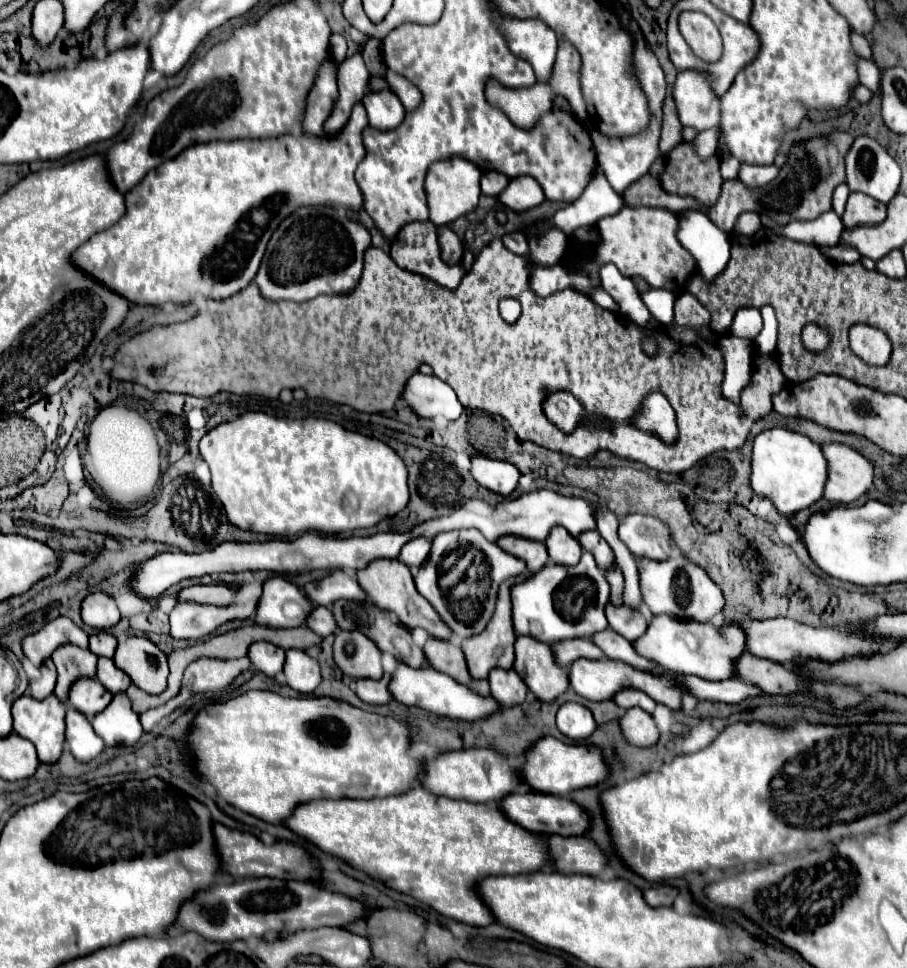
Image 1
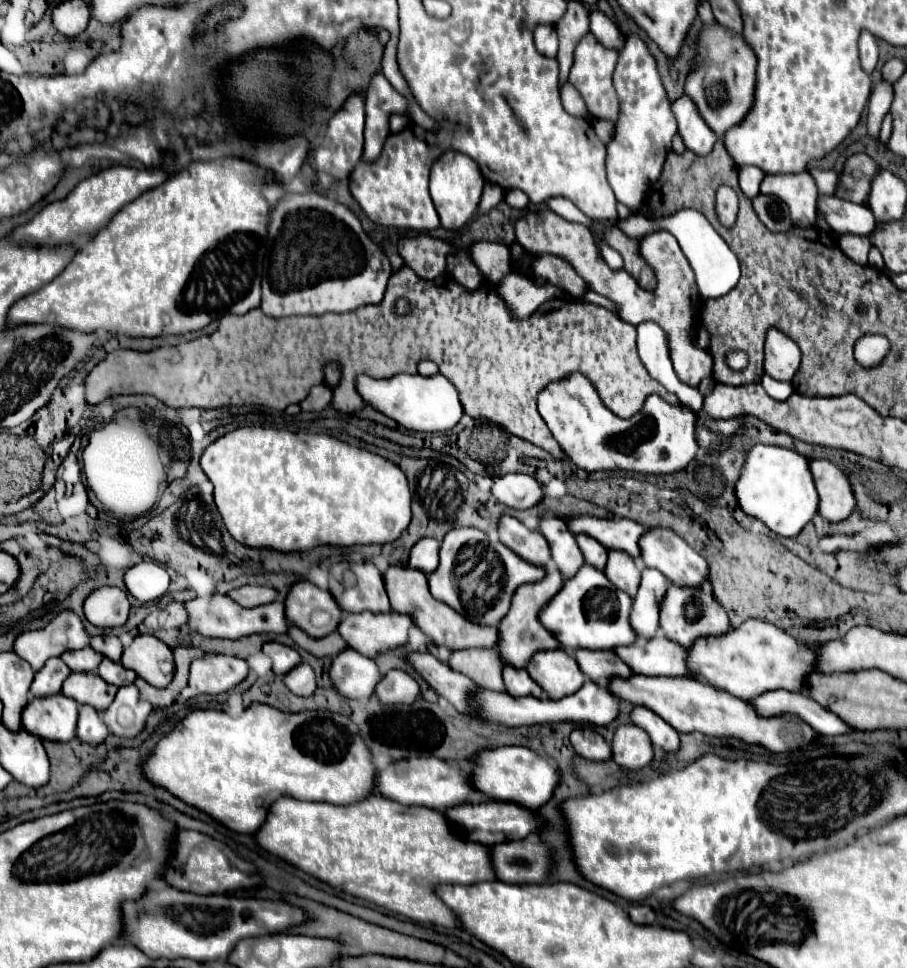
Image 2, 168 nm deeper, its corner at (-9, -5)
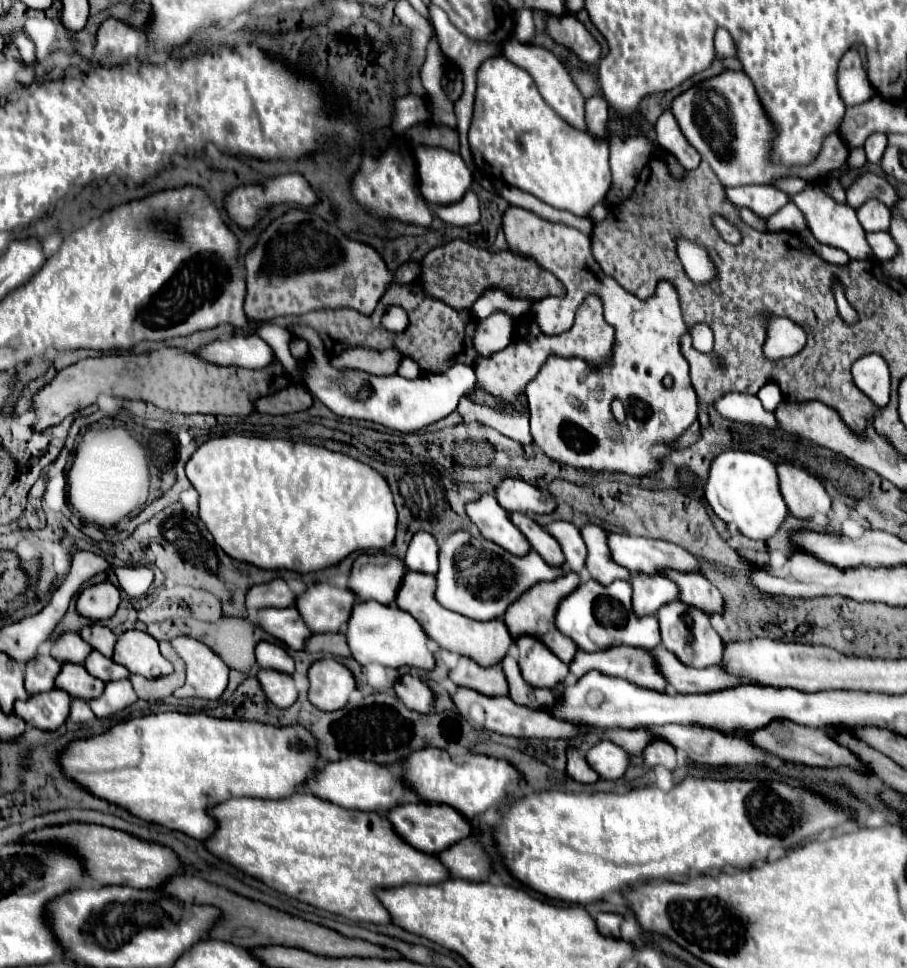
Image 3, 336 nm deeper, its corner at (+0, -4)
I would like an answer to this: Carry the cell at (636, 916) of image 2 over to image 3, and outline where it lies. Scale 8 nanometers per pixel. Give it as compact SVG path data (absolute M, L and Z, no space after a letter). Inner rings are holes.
M598 914L596 918L596 928L602 936L608 936L608 938L620 938L620 922L622 922L622 916L620 914Z

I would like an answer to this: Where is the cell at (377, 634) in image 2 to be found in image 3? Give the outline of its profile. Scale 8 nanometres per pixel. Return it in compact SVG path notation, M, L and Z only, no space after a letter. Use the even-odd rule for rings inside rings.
M376 600L358 602L346 624L346 638L348 638L348 646L352 650L354 660L362 666L378 662L382 666L396 668L396 670L402 666L418 668L426 672L434 668L434 654L428 650L426 632L422 630L416 618L400 610L398 606L376 604Z

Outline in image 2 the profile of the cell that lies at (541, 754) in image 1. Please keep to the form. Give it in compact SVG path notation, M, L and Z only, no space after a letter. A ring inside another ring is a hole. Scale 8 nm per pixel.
M499 747L493 751L481 751L477 761L479 767L475 767L475 781L479 781L479 789L483 789L483 793L497 801L519 801L519 805L527 805L527 809L543 807L561 783L559 769L527 747Z

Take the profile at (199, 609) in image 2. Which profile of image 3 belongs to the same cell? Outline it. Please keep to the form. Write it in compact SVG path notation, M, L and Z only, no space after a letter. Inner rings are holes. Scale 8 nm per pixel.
M290 606L290 608L266 608L262 610L260 622L258 622L268 634L272 634L274 638L282 640L284 644L288 644L294 650L304 650L306 648L306 640L312 636L312 630L304 624L300 612Z

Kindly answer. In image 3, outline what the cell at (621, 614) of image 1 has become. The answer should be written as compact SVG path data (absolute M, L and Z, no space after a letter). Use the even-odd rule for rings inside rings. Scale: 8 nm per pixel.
M634 576L632 588L634 612L638 612L640 616L656 614L660 606L678 600L680 594L678 584L666 576L654 576L654 580L650 580L650 576Z

